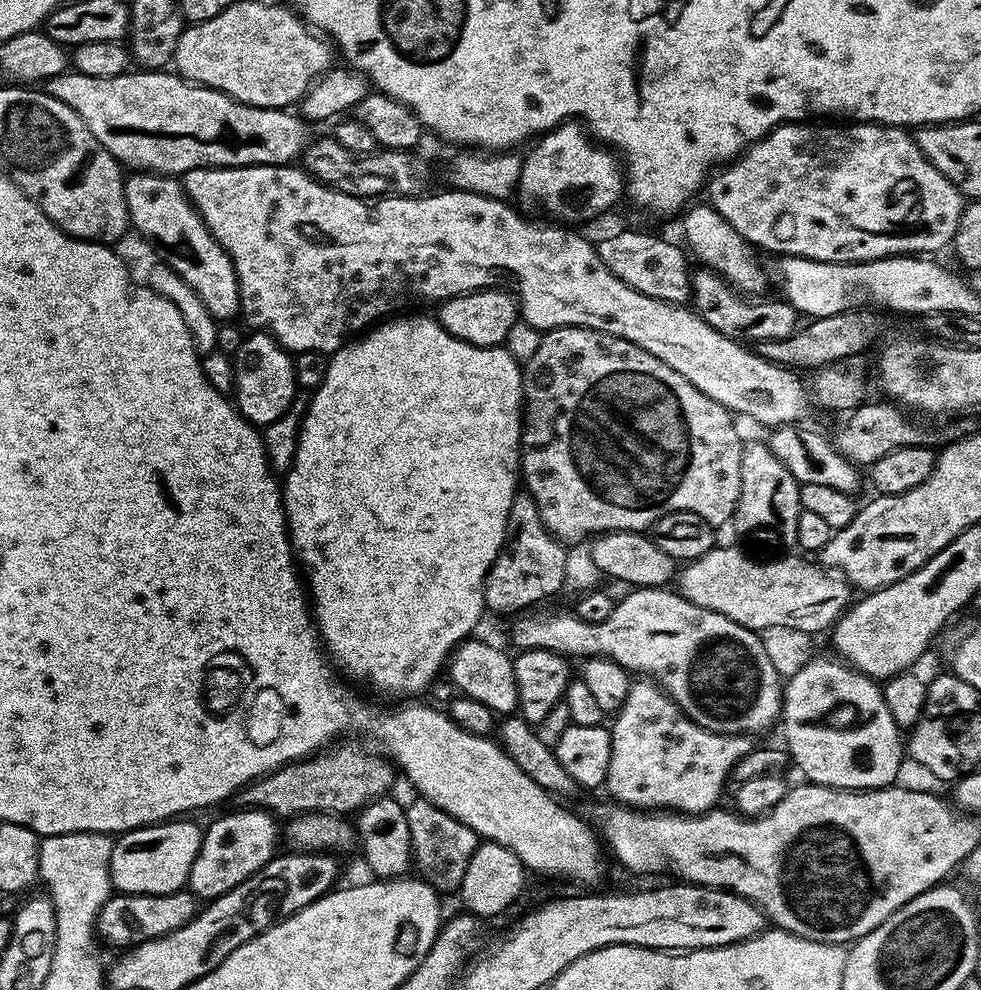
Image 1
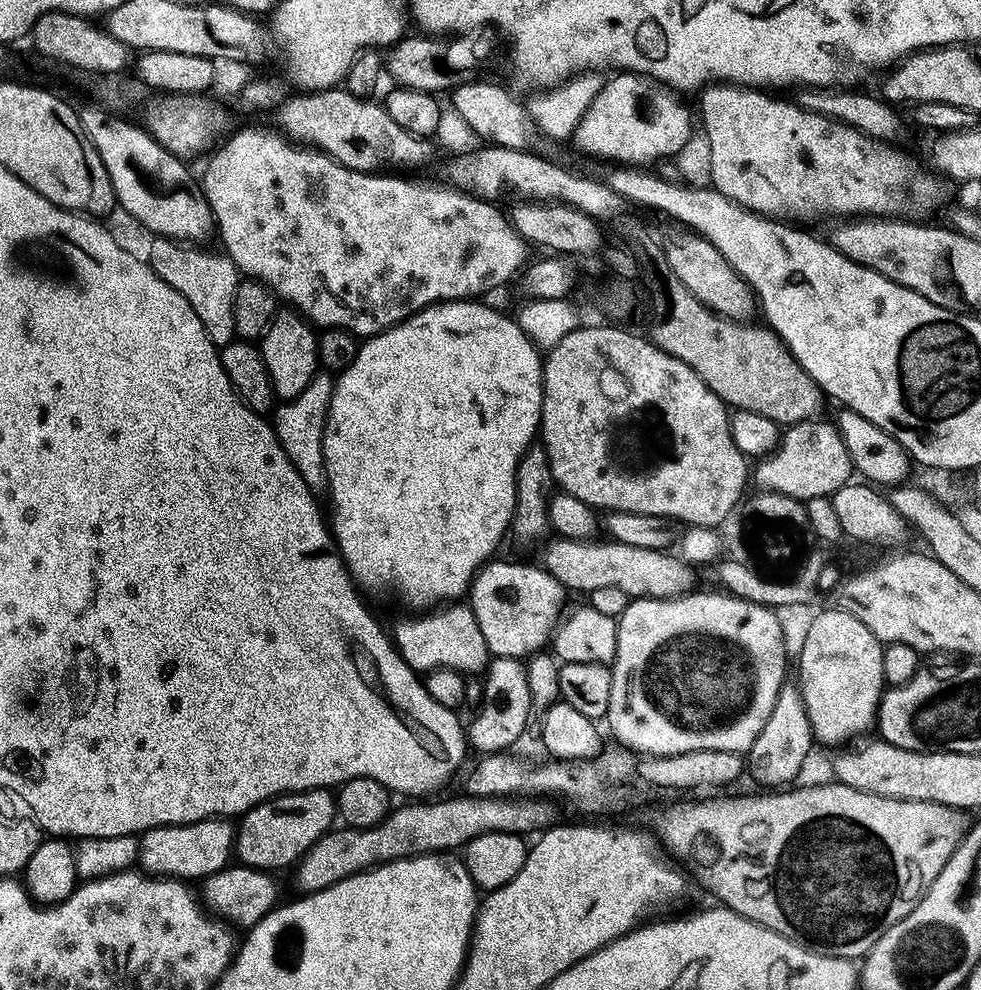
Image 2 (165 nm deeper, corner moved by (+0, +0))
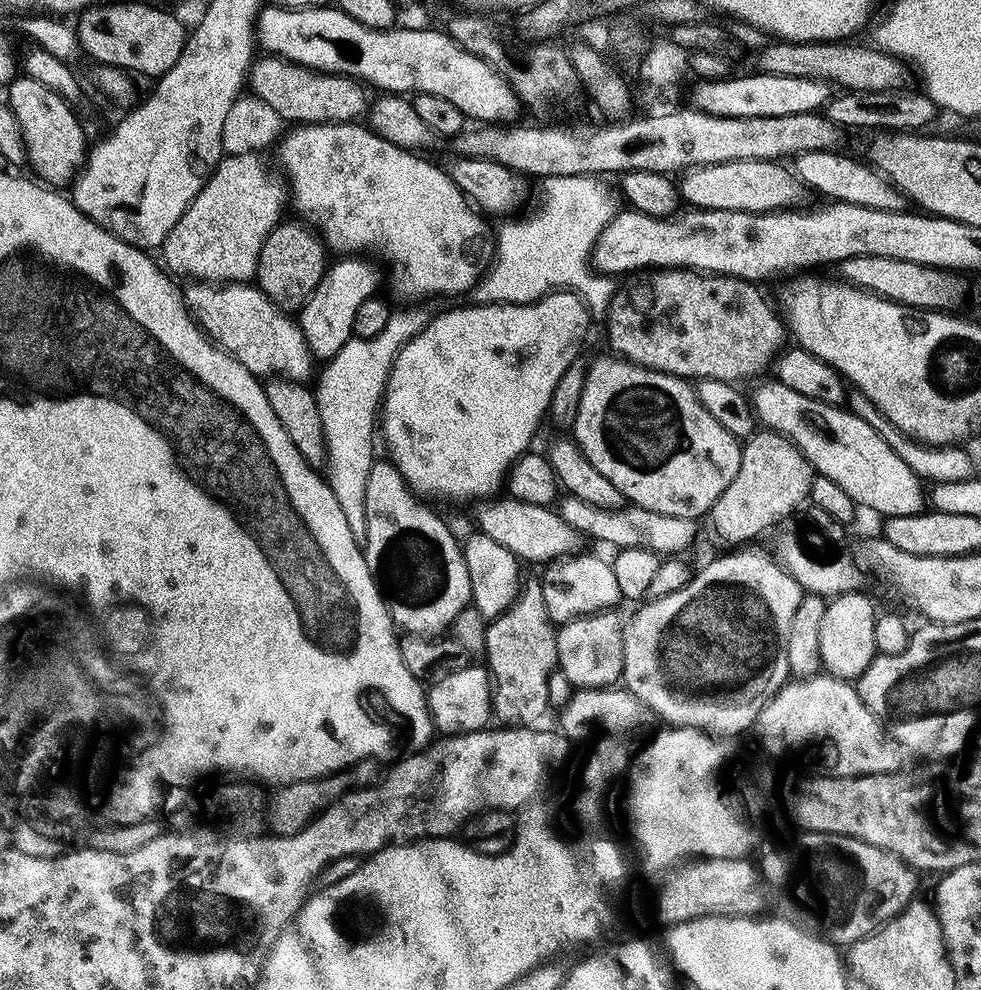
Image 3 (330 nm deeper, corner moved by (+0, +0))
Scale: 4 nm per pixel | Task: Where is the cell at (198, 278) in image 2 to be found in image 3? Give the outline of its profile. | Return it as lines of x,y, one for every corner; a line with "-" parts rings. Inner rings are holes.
255,151
234,153
225,155
215,165
214,171
201,186
200,193
189,202
182,218
178,218
163,242
162,264
173,277
189,276
187,279
192,282
219,285
242,284
255,277
262,242
281,219
280,207
286,204
286,188
281,177
275,171
268,172
267,166
258,157

